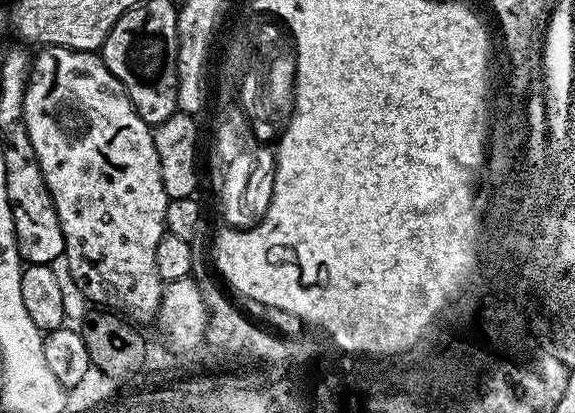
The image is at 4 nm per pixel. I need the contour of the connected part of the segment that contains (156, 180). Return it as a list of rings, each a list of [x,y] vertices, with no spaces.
[[[43,46],[39,55],[33,56],[30,73],[26,80],[22,116],[28,133],[28,141],[32,141],[32,149],[36,153],[36,161],[40,165],[40,173],[44,173],[44,181],[48,185],[48,193],[52,193],[52,201],[56,205],[56,217],[60,217],[60,227],[64,229],[66,241],[66,260],[68,269],[72,269],[72,281],[80,285],[84,297],[91,304],[102,309],[109,309],[131,320],[153,320],[161,305],[164,280],[156,267],[156,245],[160,245],[162,236],[167,234],[165,211],[167,205],[164,181],[160,177],[160,157],[156,157],[156,145],[151,124],[146,123],[136,113],[130,99],[123,91],[120,81],[112,77],[110,70],[104,65],[101,54],[92,51],[73,51],[67,47]]]

